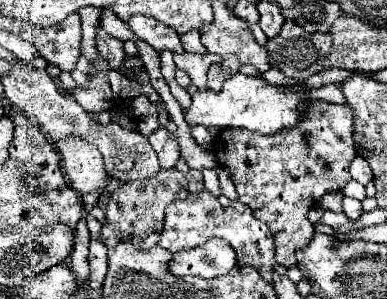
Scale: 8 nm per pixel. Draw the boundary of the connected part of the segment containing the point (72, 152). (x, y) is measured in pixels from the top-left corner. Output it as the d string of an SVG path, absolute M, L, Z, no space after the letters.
M70 134L68 138L56 142L56 148L62 156L68 182L76 192L88 194L102 192L106 188L108 176L96 146L78 138L76 134Z

